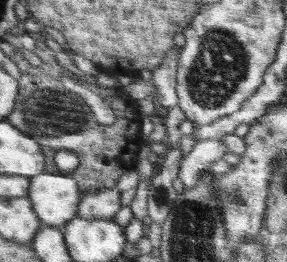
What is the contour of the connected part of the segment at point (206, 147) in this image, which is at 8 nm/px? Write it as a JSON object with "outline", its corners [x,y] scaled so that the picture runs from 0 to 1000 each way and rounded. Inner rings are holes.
{"outline":[[[774,527],[721,531],[672,557],[669,576],[631,607],[617,679],[634,687],[641,721],[690,702],[718,641],[739,637],[784,584],[791,561]]]}

